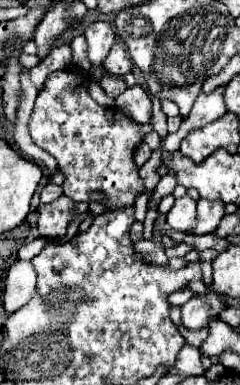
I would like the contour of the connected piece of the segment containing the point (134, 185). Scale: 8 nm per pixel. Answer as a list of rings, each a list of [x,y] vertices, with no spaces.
[[[56,70],[48,76],[44,88],[36,98],[28,130],[34,144],[56,158],[58,168],[66,178],[62,184],[64,194],[74,202],[90,202],[90,194],[102,192],[108,210],[118,210],[120,206],[134,206],[136,198],[144,192],[144,180],[140,178],[138,166],[134,164],[134,150],[144,140],[140,124],[122,110],[106,110],[98,106],[88,94],[88,78],[78,74],[76,70]]]

